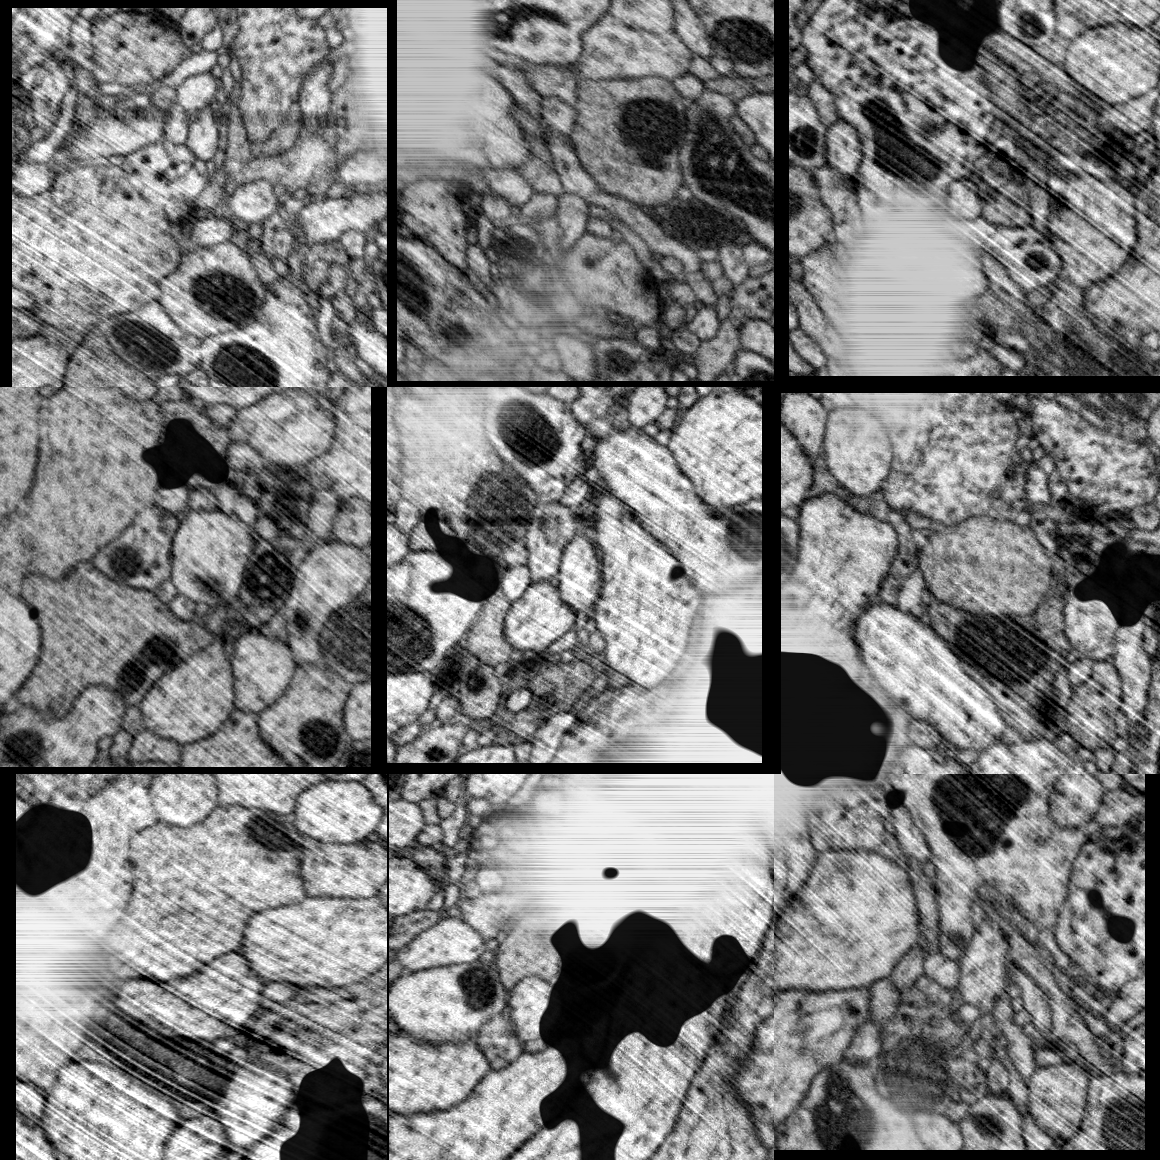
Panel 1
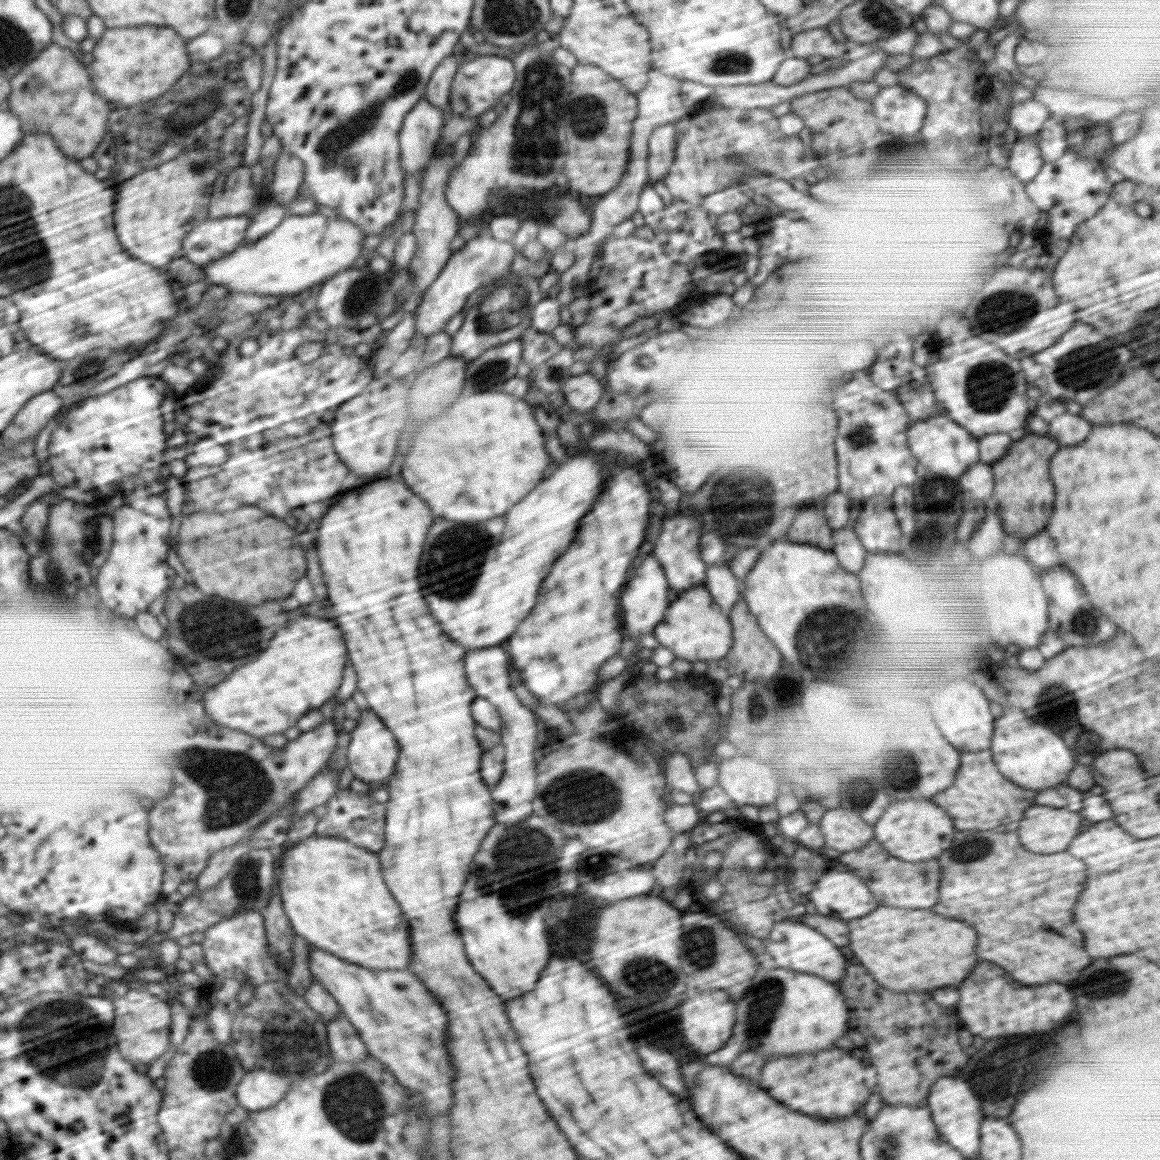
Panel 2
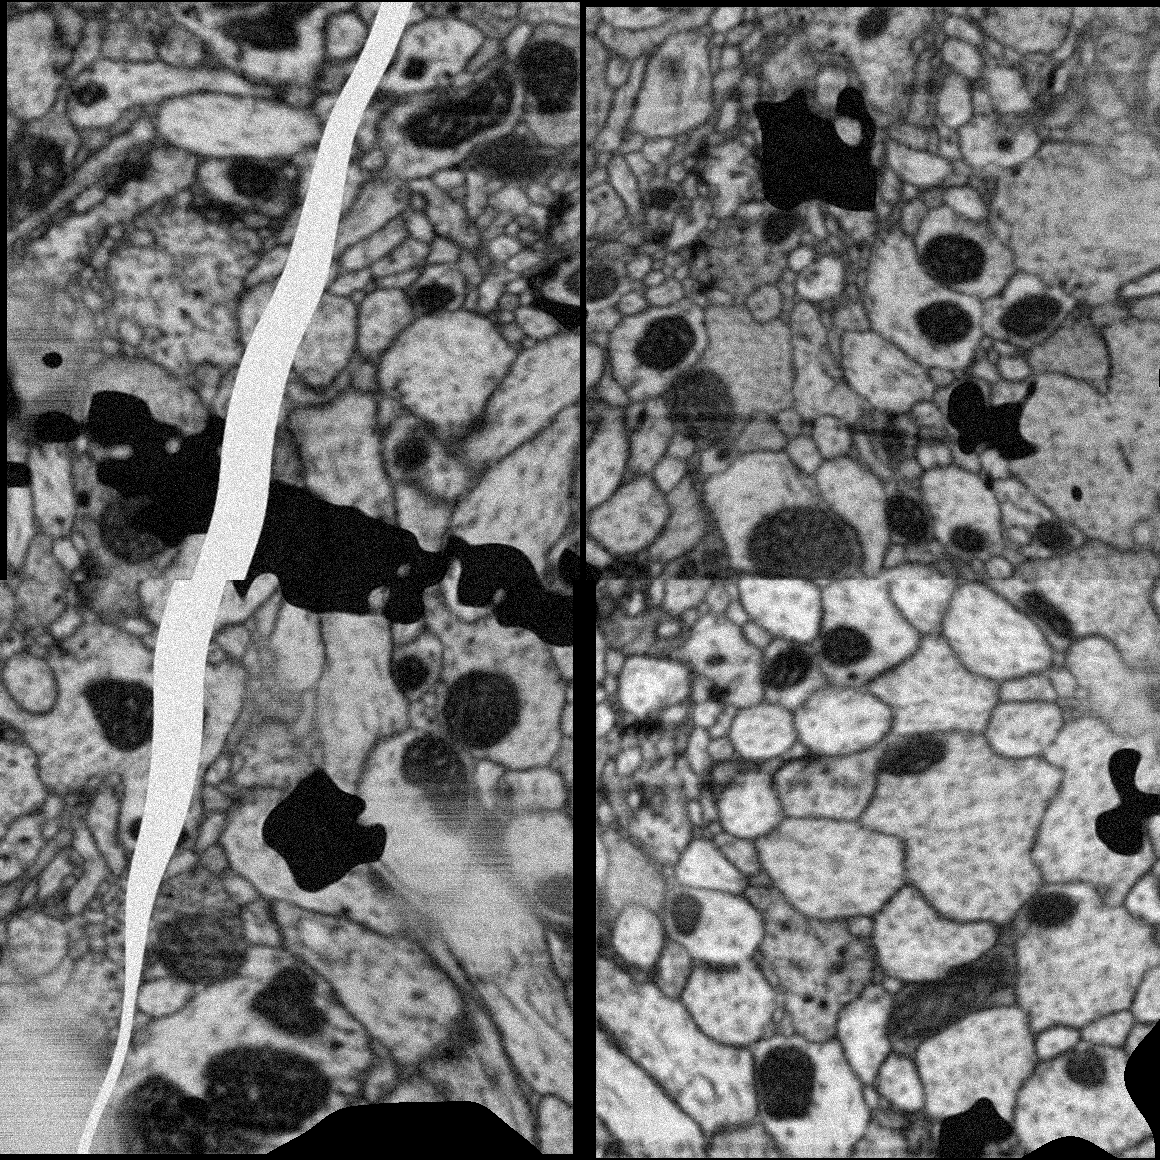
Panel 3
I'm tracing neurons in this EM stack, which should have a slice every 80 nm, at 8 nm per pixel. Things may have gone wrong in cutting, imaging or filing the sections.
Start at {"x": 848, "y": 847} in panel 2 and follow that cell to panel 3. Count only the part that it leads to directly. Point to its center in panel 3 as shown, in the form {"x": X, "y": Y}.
{"x": 762, "y": 733}

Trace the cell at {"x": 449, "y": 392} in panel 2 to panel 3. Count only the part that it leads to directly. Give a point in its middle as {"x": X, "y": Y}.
{"x": 386, "y": 312}

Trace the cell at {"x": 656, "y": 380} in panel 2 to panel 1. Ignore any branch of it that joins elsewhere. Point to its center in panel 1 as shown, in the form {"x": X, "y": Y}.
{"x": 575, "y": 358}

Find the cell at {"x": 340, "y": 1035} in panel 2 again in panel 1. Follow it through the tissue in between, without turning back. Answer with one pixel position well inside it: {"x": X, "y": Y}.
{"x": 867, "y": 1043}

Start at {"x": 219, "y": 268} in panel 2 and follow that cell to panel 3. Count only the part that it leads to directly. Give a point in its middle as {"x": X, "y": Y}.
{"x": 216, "y": 124}

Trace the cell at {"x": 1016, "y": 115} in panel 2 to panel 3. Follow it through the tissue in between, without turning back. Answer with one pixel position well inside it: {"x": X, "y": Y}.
{"x": 962, "y": 58}

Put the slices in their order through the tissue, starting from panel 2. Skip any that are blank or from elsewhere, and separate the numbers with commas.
2, 1, 3

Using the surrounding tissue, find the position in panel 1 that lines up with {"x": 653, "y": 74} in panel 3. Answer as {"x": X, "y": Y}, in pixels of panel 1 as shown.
{"x": 511, "y": 102}

